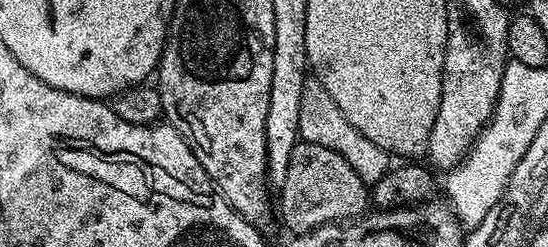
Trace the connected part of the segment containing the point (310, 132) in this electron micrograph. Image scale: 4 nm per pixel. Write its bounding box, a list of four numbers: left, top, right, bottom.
[300,80,389,184]

